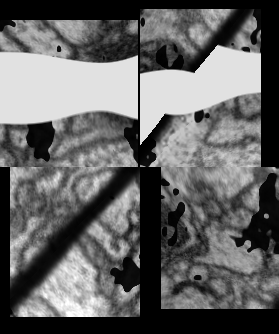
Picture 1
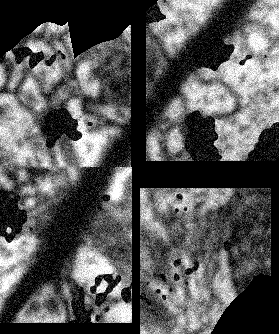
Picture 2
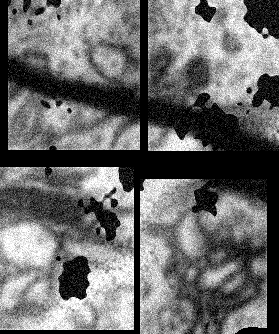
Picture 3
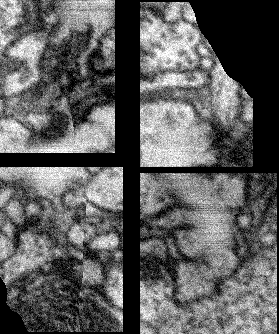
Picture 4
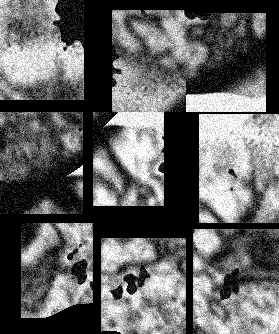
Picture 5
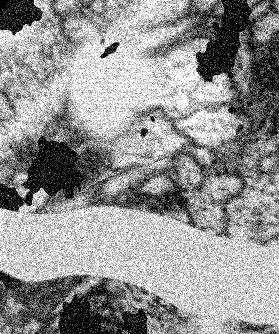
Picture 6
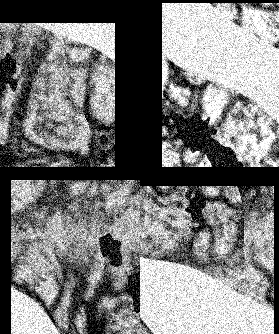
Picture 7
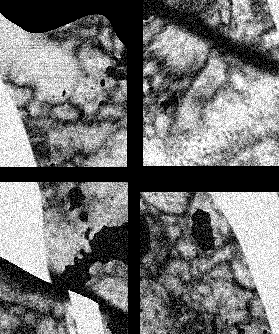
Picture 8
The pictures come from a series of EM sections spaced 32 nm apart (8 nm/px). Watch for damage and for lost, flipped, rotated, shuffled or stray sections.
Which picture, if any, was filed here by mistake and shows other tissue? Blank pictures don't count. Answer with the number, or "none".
8

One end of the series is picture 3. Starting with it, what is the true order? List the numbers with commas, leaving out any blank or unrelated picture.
3, 2, 6, 7, 5, 4, 1

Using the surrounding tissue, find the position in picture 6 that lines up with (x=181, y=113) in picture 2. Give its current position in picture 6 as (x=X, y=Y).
(x=187, y=185)

